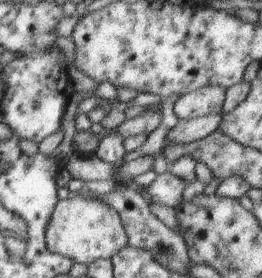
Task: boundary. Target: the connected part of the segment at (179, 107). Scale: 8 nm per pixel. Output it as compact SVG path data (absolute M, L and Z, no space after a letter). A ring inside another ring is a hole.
M207 85L181 95L173 104L173 114L178 119L189 120L209 113L220 113L225 91L219 85Z

